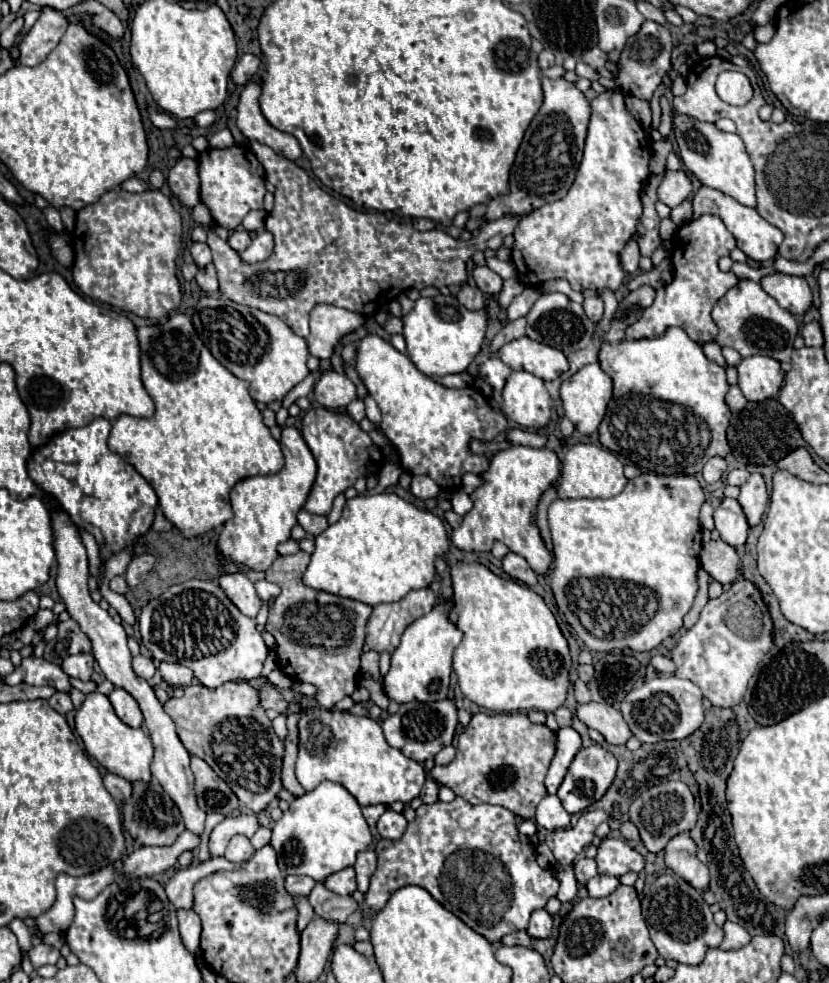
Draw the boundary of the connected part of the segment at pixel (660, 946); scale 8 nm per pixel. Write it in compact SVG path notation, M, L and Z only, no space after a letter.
M676 874L656 878L642 898L642 916L650 928L650 938L664 960L676 960L688 966L702 964L706 952L722 944L722 926L714 922L710 906L702 898L702 890L690 886Z

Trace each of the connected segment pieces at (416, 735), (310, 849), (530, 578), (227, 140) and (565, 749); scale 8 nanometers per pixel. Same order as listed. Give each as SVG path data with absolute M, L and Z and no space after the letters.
M450 700L442 702L406 702L400 706L396 714L390 714L380 722L384 736L390 746L398 748L404 756L416 762L424 762L428 758L434 758L444 746L452 744L456 726L458 726L458 716L456 716L456 706Z
M322 782L290 804L284 816L274 824L270 844L278 852L282 874L310 876L316 882L324 882L326 876L352 866L356 854L366 850L370 842L372 834L356 798L340 784Z
M508 552L508 554L502 558L502 570L504 570L508 576L512 576L512 578L528 584L528 586L534 586L536 580L538 580L538 574L528 566L528 562L526 562L522 556L514 554L514 552Z
M227 128L214 133L208 142L210 142L212 148L228 148L228 146L234 146L234 138Z
M562 728L558 732L556 756L554 756L548 776L546 776L546 790L550 794L554 794L560 788L560 784L568 772L568 766L572 764L572 760L580 748L582 748L582 738L574 728Z

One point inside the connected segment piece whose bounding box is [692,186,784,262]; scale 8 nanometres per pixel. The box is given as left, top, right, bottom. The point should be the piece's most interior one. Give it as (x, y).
(758, 239)

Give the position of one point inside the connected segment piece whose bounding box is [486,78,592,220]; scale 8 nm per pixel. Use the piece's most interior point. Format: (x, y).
(550, 154)

